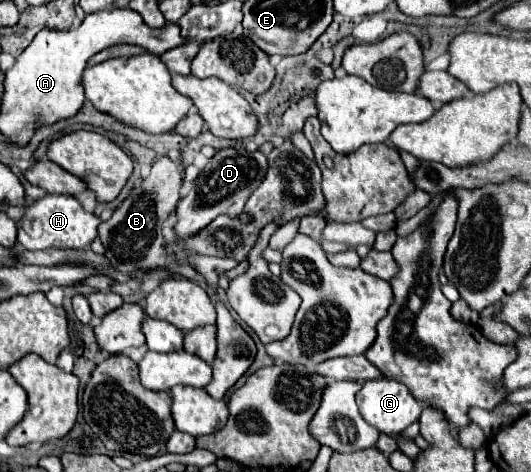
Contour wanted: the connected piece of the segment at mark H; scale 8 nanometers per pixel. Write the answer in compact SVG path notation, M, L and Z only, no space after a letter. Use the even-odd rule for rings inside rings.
M48 194L42 200L26 206L26 212L22 220L18 222L18 242L26 250L48 250L48 248L88 248L96 236L98 236L98 226L102 220L86 210L82 210L82 204L74 196L66 194Z

